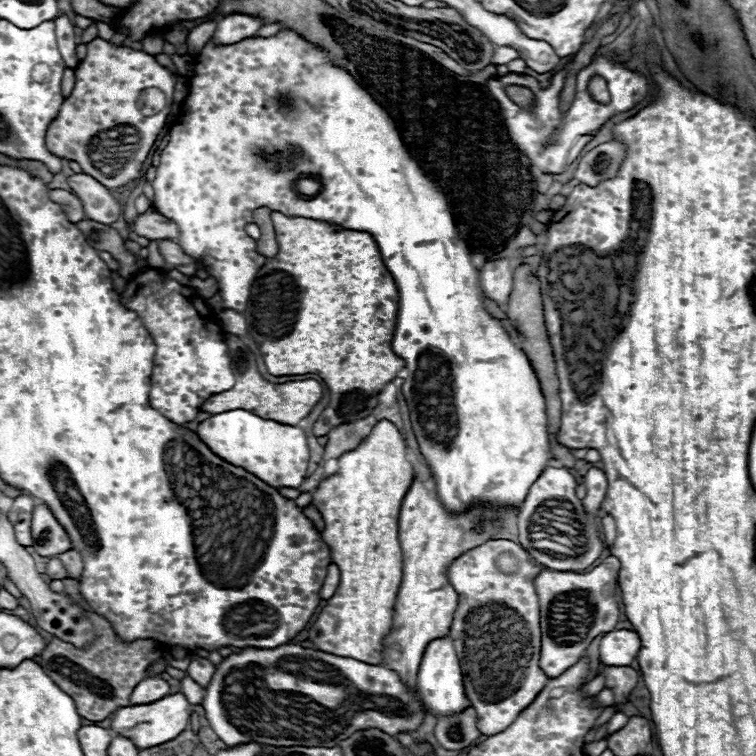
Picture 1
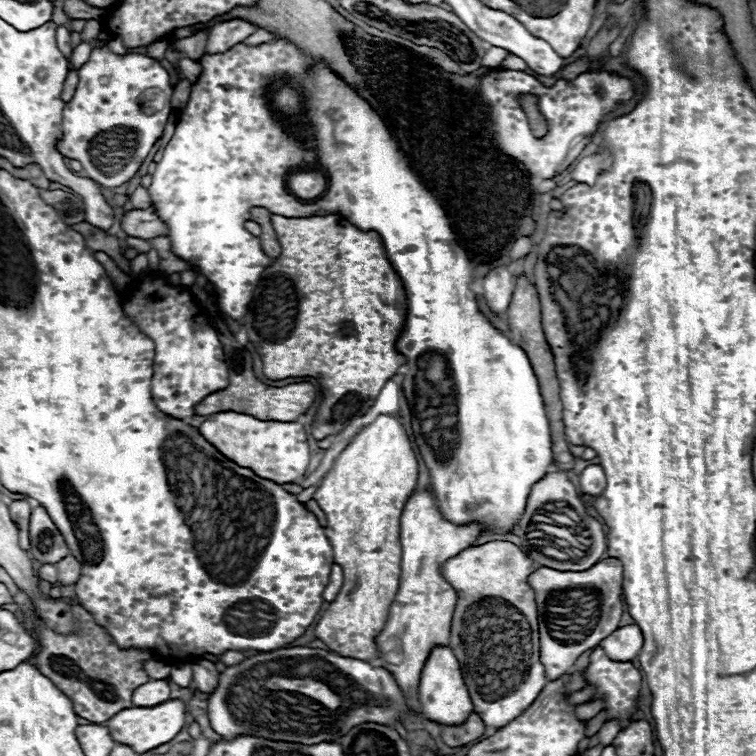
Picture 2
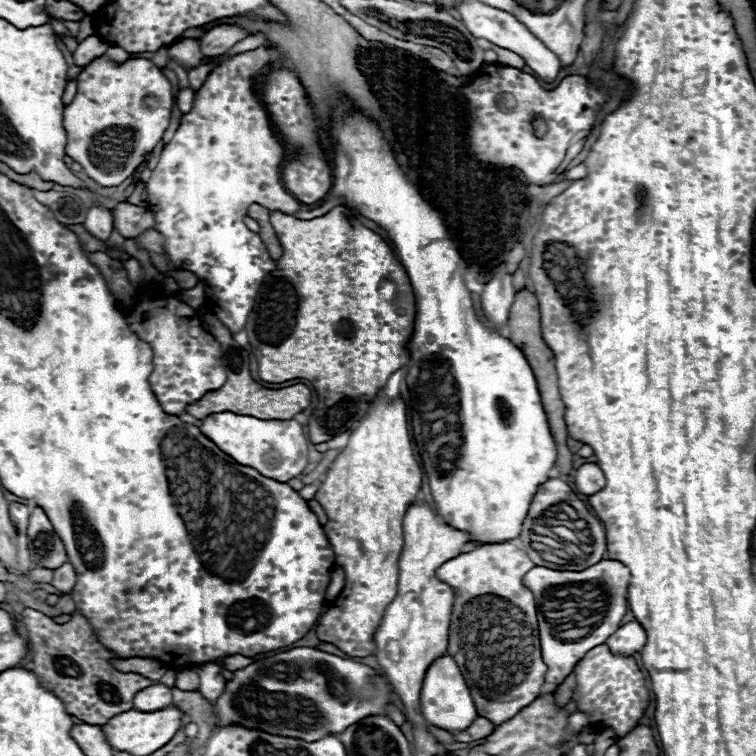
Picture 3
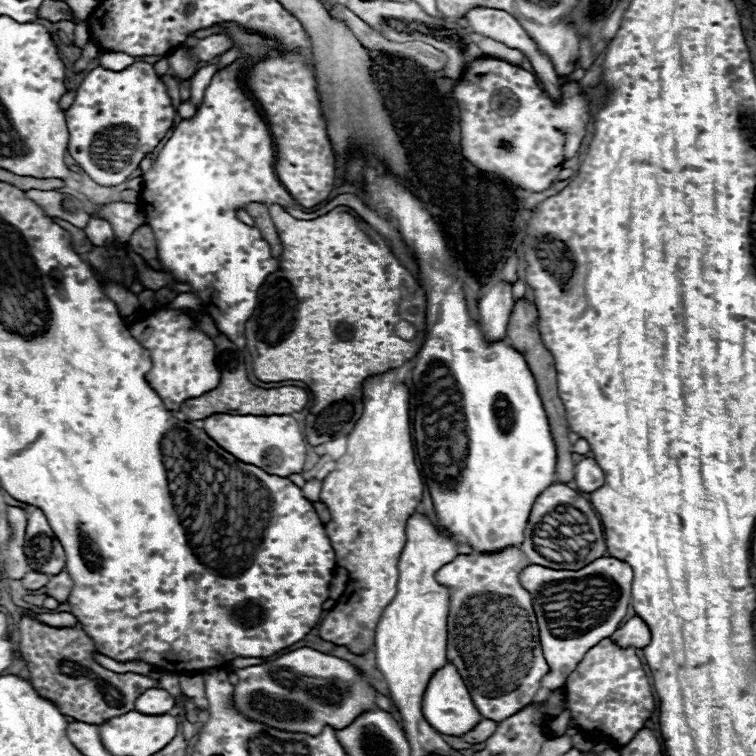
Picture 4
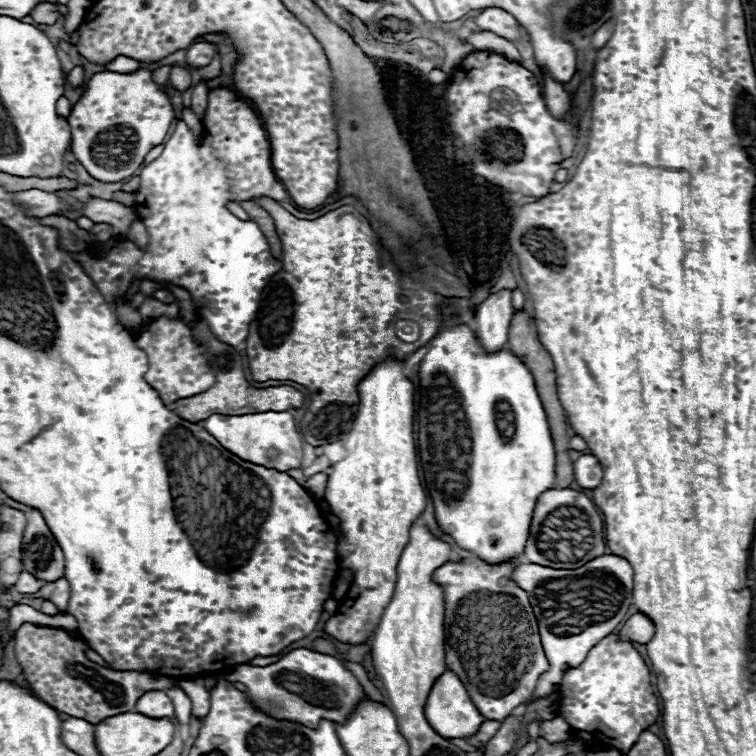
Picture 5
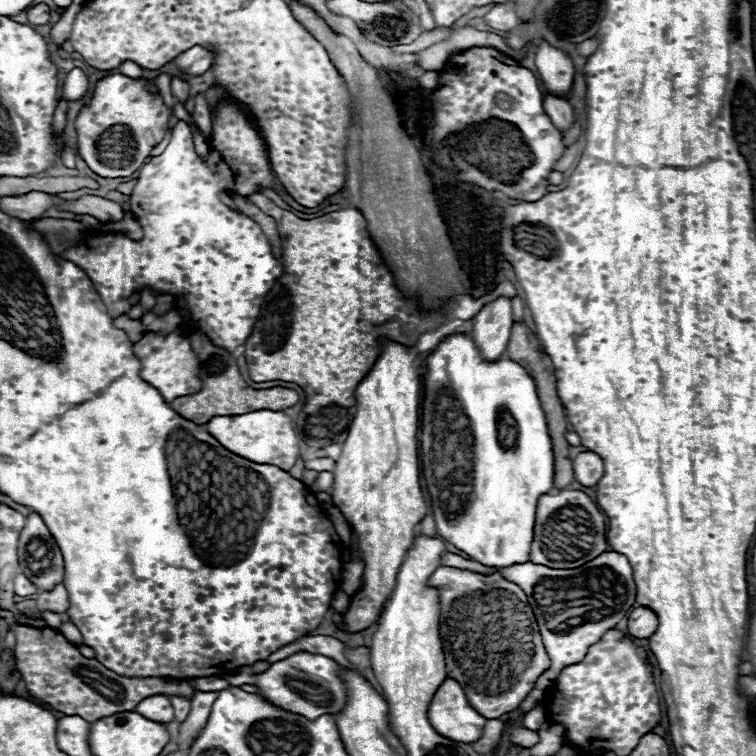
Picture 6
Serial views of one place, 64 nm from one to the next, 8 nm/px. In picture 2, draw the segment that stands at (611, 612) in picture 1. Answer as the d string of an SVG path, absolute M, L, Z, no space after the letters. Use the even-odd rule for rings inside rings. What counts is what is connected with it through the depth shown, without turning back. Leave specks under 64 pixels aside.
M616 558L600 560L584 572L560 572L540 566L528 576L540 614L540 662L544 662L548 680L558 680L568 674L586 650L598 646L600 640L620 626L624 612L622 580L624 568Z

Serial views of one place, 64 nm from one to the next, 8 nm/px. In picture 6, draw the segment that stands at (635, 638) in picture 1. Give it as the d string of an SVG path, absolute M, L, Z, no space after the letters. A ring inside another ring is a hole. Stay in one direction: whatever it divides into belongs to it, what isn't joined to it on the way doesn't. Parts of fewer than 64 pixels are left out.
M638 606L632 610L628 618L628 634L636 638L650 638L658 628L658 616L654 610L646 606Z

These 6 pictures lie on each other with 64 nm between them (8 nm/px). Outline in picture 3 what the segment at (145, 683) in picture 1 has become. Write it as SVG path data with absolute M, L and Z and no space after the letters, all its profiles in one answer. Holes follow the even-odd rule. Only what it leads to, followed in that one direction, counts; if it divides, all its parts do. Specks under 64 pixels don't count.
M152 684L134 696L134 708L140 712L156 712L172 704L172 690L162 684Z

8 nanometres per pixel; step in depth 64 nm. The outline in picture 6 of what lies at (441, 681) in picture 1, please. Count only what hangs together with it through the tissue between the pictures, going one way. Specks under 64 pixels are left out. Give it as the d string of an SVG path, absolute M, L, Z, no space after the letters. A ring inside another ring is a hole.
M450 678L444 680L434 694L428 708L428 720L438 734L464 744L476 742L488 722L468 704L462 686Z

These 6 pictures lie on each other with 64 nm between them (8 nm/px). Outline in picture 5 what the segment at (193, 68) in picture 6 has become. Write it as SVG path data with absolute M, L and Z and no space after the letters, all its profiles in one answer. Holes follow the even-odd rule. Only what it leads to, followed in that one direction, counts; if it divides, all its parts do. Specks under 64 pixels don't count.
M196 42L186 52L186 66L188 68L204 68L212 62L216 48L210 42Z

